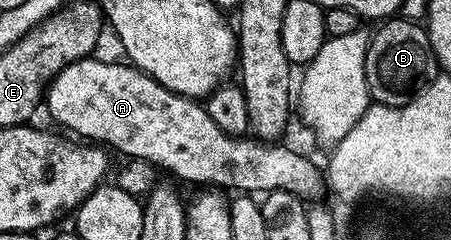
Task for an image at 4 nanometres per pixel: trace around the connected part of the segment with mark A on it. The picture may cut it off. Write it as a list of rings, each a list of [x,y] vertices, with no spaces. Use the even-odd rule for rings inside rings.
[[[95,59],[71,62],[65,69],[59,70],[44,91],[43,104],[45,108],[49,107],[50,118],[55,123],[70,128],[74,137],[108,146],[114,153],[122,152],[125,158],[146,160],[158,169],[166,168],[167,171],[174,172],[181,180],[201,184],[197,186],[212,186],[217,190],[238,188],[236,191],[241,194],[290,192],[302,198],[319,195],[321,188],[323,192],[322,169],[314,166],[307,157],[285,149],[281,142],[228,136],[211,120],[204,103],[198,102],[194,97],[181,96],[167,90],[154,76],[148,76],[128,62],[112,64],[109,60]]]

